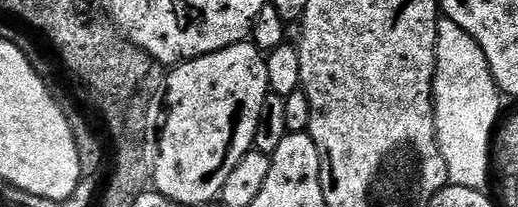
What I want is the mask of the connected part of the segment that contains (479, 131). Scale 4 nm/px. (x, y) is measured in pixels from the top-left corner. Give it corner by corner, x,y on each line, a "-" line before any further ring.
437,20
437,75
433,78
433,116
437,122
437,144
447,165
449,183
485,191
491,183
491,140
501,115
502,92
497,89
487,57
455,21

